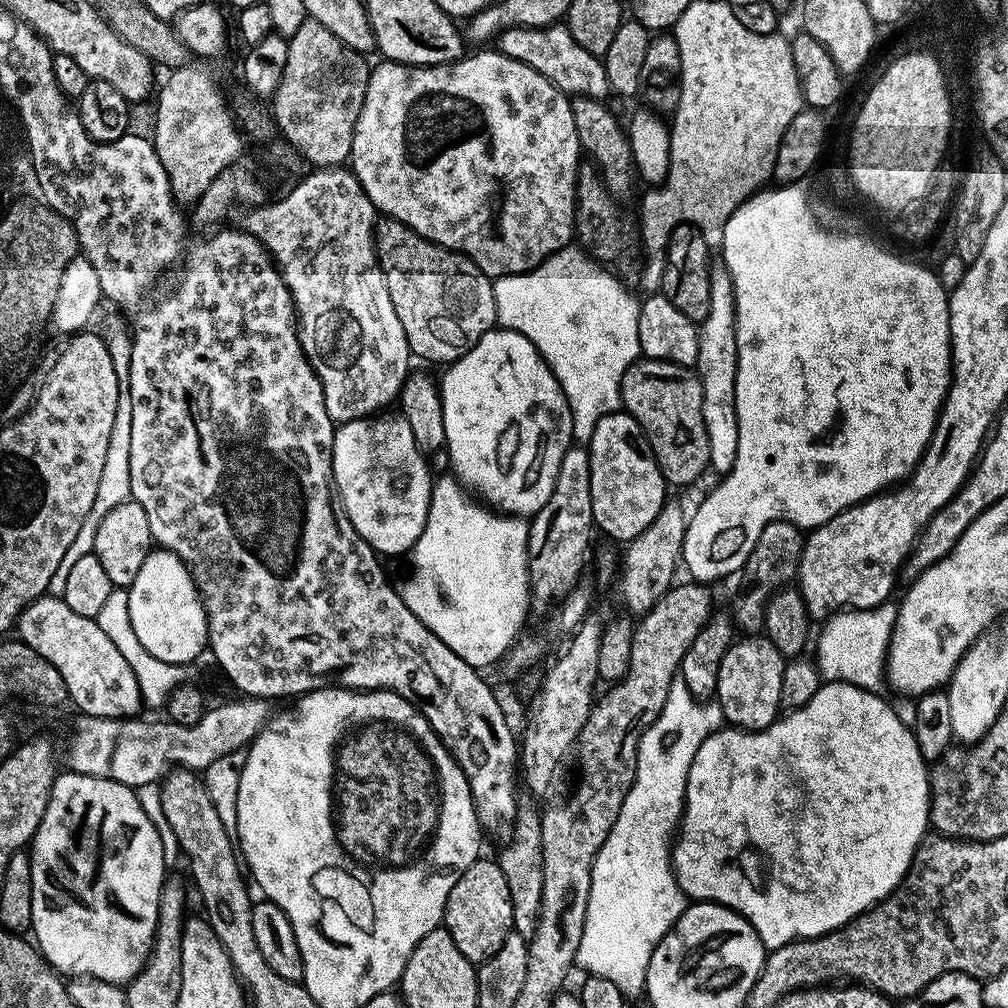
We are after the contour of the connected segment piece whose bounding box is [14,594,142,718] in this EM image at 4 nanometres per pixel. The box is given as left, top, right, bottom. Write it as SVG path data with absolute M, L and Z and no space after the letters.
M52 595L40 596L33 604L20 611L20 616L14 625L15 635L20 643L30 646L30 650L42 654L42 658L46 658L46 662L50 662L50 666L54 666L54 670L58 670L58 674L62 674L62 682L66 682L68 700L76 703L81 708L79 711L83 715L109 716L110 718L139 717L141 715L140 708L142 709L142 697L138 678L134 678L134 670L130 670L130 662L126 662L122 650L118 650L118 646L114 646L114 642L110 642L110 638L106 638L102 626L98 626L93 617L74 614L74 610L70 610L70 606L66 606L63 598L59 595Z

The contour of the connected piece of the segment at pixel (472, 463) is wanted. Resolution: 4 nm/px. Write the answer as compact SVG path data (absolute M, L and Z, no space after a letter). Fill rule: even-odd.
M493 330L466 355L447 365L443 372L444 377L439 377L438 383L442 418L446 422L444 443L456 479L489 509L521 518L535 516L542 506L546 506L558 478L558 466L562 466L562 458L574 440L568 399L548 363L522 334Z

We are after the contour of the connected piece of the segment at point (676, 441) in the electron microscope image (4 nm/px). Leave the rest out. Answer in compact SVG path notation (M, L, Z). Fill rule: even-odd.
M637 359L622 378L620 402L623 411L629 412L638 422L638 426L642 426L660 472L669 485L692 484L704 471L709 471L710 438L706 434L706 422L702 418L703 401L699 375L691 367L672 364L668 360Z

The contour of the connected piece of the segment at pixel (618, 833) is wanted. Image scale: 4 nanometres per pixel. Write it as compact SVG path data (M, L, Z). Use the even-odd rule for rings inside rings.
M673 680L666 706L662 706L662 714L658 714L655 722L642 734L636 755L636 780L626 794L626 802L622 802L622 810L592 864L590 902L586 906L586 922L576 964L584 967L583 971L589 976L610 978L610 982L614 982L614 986L618 986L626 998L632 998L639 992L641 995L645 991L652 951L684 913L686 897L678 886L676 873L672 871L670 841L677 835L684 814L684 795L694 754L698 754L698 746L702 746L704 739L713 732L719 732L725 724L724 711L720 709L719 703L696 700L683 680Z

